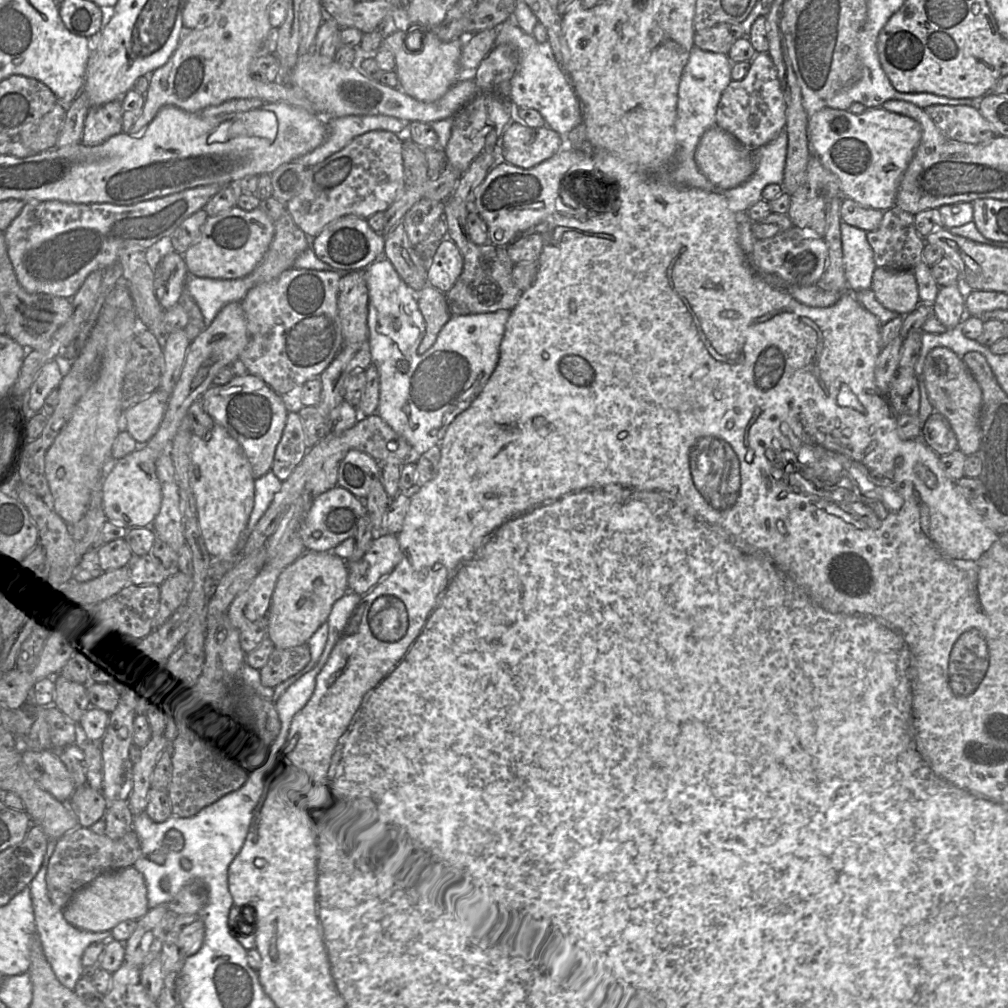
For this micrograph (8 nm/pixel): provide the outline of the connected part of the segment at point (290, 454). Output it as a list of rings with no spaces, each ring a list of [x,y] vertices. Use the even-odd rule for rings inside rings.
[[[289,411],[270,471],[284,482],[301,463],[307,450],[302,420],[298,412]]]

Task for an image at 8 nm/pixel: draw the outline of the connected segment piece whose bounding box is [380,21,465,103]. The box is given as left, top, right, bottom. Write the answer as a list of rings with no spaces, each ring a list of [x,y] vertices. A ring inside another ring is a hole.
[[[401,21],[401,29],[384,38],[381,46],[394,55],[400,88],[407,95],[421,102],[434,102],[440,99],[450,87],[460,79],[460,56],[465,40],[441,41],[434,30],[421,25],[407,25]],[[412,33],[423,33],[423,46],[419,52],[410,52],[406,39]]]

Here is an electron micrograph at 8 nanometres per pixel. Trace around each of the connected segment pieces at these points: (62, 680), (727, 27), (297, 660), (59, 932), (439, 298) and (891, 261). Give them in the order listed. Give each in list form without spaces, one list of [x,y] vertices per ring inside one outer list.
[[[62,673],[56,676],[56,696],[54,704],[71,719],[79,722],[81,716],[92,706],[87,687],[65,677]]]
[[[719,23],[696,32],[694,44],[705,51],[728,54],[732,45],[743,37],[740,24]]]
[[[307,643],[292,648],[275,648],[267,664],[260,670],[261,683],[275,688],[278,684],[300,672],[310,661]]]
[[[49,840],[42,866],[29,888],[32,894],[36,931],[40,936],[45,956],[58,980],[65,987],[74,990],[77,981],[83,976],[82,957],[87,947],[97,941],[109,941],[113,935],[112,930],[90,932],[73,926],[64,917],[63,909],[51,901],[47,887],[47,873],[56,844],[57,840]]]
[[[430,285],[417,293],[417,302],[426,324],[426,332],[418,348],[418,353],[423,354],[436,341],[452,314],[448,309],[446,294]]]
[[[895,205],[884,211],[877,230],[867,232],[877,267],[912,270],[923,261],[926,242],[915,228],[914,217]]]

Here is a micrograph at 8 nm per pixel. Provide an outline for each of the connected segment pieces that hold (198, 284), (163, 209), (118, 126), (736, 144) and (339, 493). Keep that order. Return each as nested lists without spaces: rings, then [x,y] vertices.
[[[189,276],[186,290],[204,318],[203,330],[210,326],[218,312],[231,302],[241,302],[253,288],[249,276],[240,279],[213,279]]]
[[[218,184],[198,186],[133,205],[74,204],[57,200],[26,202],[17,217],[3,232],[8,256],[20,285],[28,293],[44,293],[72,299],[90,273],[105,269],[118,261],[118,252],[121,249],[130,247],[146,251],[163,238],[170,238],[186,218],[204,209],[208,201],[222,187]]]
[[[122,99],[90,107],[84,122],[81,142],[96,146],[122,132]]]
[[[717,125],[702,135],[694,157],[698,168],[706,178],[723,189],[735,188],[745,183],[755,172],[753,150]]]
[[[335,486],[320,494],[312,502],[299,528],[299,534],[306,550],[332,551],[345,539],[355,537],[359,520],[366,514],[364,501],[345,488]]]

